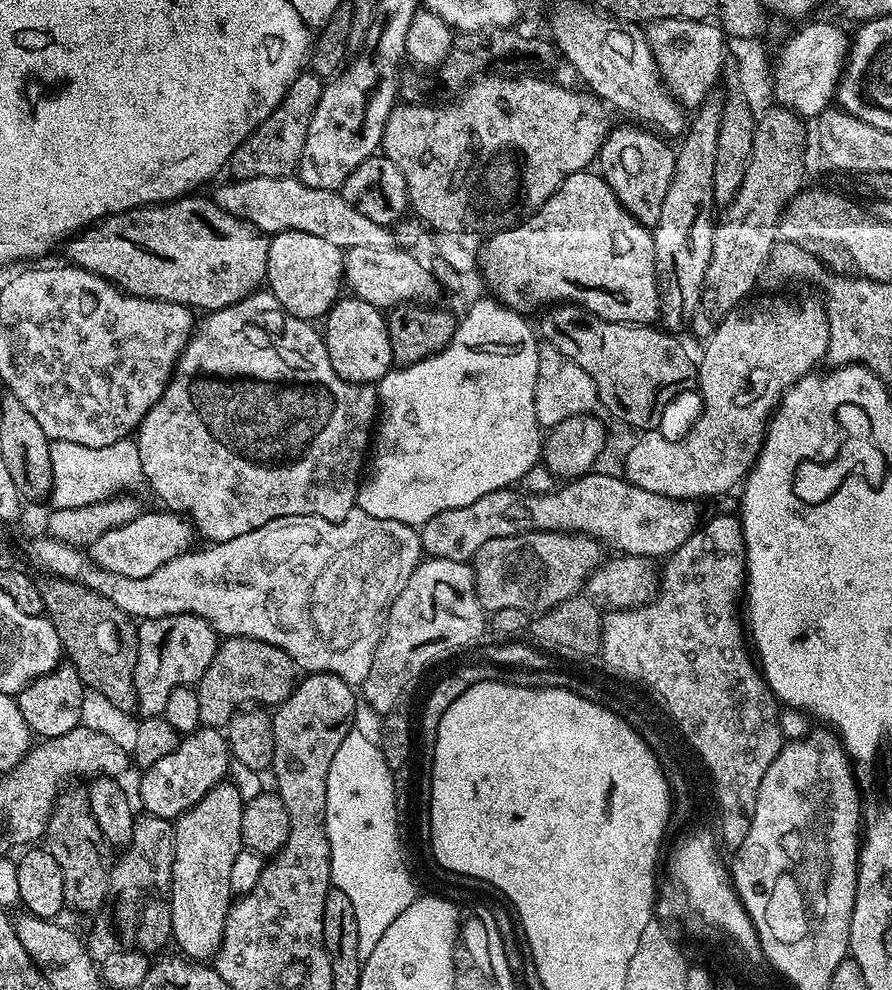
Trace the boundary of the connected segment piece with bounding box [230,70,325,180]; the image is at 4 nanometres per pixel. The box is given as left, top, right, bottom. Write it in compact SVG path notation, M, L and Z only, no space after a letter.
M311 70L296 76L279 106L248 135L238 150L234 150L230 161L231 175L237 180L293 175L299 169L302 146L306 146L306 130L310 130L310 118L314 118L324 86L325 81Z

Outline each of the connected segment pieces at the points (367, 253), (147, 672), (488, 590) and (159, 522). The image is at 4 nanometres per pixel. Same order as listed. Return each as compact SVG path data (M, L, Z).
M354 246L344 253L344 277L351 295L365 300L381 310L391 310L397 304L417 303L427 305L442 292L439 281L431 271L419 263L409 251L400 247L375 248L374 246Z
M170 614L166 618L139 621L138 658L134 666L134 690L136 691L136 708L141 717L159 716L164 711L166 701L176 688L196 686L206 668L213 662L218 645L218 633L212 629L212 624L194 614Z
M523 532L517 536L510 538L490 538L490 542L486 542L482 546L482 550L478 550L474 557L474 571L476 574L476 593L480 599L480 605L484 607L485 613L491 614L498 610L510 610L517 608L529 614L539 614L542 612L549 612L554 606L558 606L562 602L566 602L571 596L577 595L583 589L588 577L600 567L602 563L602 545L600 541L593 538L593 536L583 536L580 532Z
M159 510L160 512L141 511L134 522L126 522L126 526L118 526L118 530L110 530L110 534L102 534L98 542L90 549L93 561L102 570L110 570L114 574L122 574L126 578L146 578L158 570L175 556L181 556L193 547L194 529L191 520L181 513Z

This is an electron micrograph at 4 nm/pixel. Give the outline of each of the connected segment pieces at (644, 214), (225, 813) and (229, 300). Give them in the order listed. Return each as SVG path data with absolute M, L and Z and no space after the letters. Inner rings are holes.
M640 126L632 127L636 128L613 127L609 131L600 148L598 172L612 187L612 193L618 198L622 207L638 223L652 230L655 229L658 218L662 218L662 202L666 202L666 190L670 190L676 152L673 145L671 148L668 145L671 143L661 138L655 131L645 130Z
M221 782L215 784L212 789L202 798L202 802L198 802L193 806L189 812L184 812L182 815L176 817L174 827L176 830L176 845L174 846L174 870L172 871L172 882L170 891L172 897L167 897L170 914L173 916L173 934L172 940L174 944L181 948L183 955L190 961L195 962L208 962L215 957L216 952L220 948L220 943L224 937L226 930L226 918L228 917L228 910L234 903L234 895L230 886L230 870L233 869L233 863L242 849L240 839L242 838L242 814L244 813L244 806L246 803L245 797L240 797L240 792L234 785L228 784L229 782Z
M204 194L181 196L179 200L170 200L166 204L145 204L142 208L131 208L125 212L116 212L113 216L105 216L103 220L85 228L83 232L76 233L67 241L68 256L72 259L69 261L77 268L85 268L90 274L98 274L102 279L111 282L115 288L127 292L129 296L141 296L147 300L165 300L193 310L201 308L201 313L204 314L217 312L226 306L234 306L234 302L242 302L242 298L257 291L266 281L269 237L250 222L222 210L222 206L218 206L215 199L208 197L207 200L206 197L200 195Z

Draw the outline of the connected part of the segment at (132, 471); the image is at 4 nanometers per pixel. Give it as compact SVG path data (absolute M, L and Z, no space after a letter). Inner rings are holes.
M132 438L119 440L110 446L78 446L78 442L53 440L50 443L50 470L50 500L58 508L90 506L125 490L132 490L144 479L142 458L138 458L138 446Z

